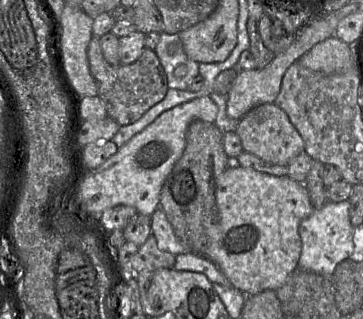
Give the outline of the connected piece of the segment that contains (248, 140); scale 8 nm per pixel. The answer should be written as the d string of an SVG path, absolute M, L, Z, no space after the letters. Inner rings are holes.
M264 103L252 108L239 120L235 132L241 139L244 151L274 165L287 166L294 157L305 151L305 143L300 133L291 123L287 113L275 103Z

